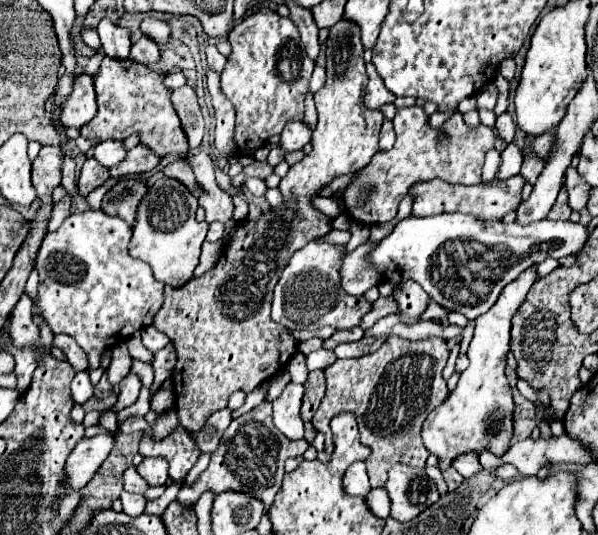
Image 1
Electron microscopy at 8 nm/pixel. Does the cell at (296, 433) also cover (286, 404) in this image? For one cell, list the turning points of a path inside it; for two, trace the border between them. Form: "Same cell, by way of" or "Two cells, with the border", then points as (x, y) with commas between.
Same cell, by way of (283, 412)

